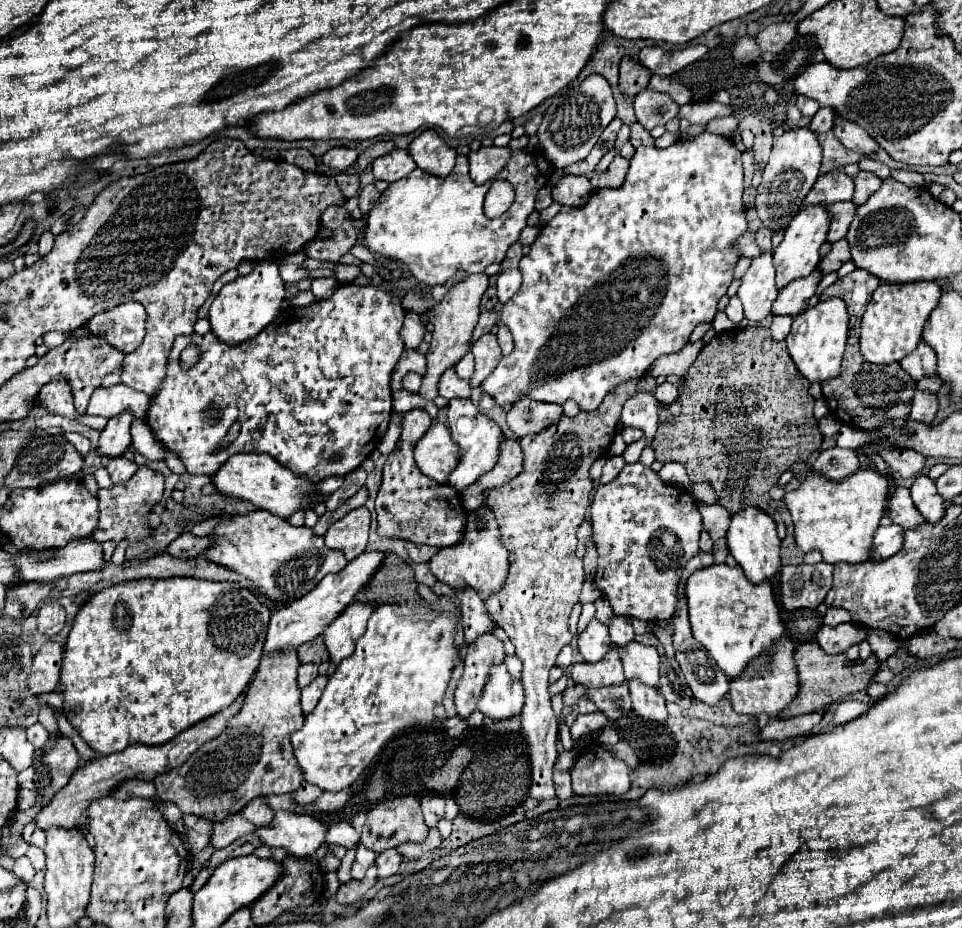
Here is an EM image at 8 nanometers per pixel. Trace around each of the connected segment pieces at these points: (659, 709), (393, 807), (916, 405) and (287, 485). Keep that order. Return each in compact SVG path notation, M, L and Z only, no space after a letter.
M628 681L630 697L632 697L632 711L650 721L666 721L668 711L664 705L664 697L658 689L642 685L640 681Z
M397 797L378 803L367 812L366 825L362 829L360 843L366 849L374 849L376 853L382 853L390 847L398 847L400 843L406 843L406 841L422 843L428 835L428 827L424 825L420 804L418 797Z
M918 389L916 395L914 395L914 401L912 401L910 419L928 425L936 417L936 411L938 411L938 397L936 395L930 395L930 393L922 393Z
M238 453L232 455L212 477L212 483L228 495L246 499L254 503L258 509L266 509L272 515L278 515L282 519L288 519L296 511L314 509L314 505L320 501L316 493L316 483L310 483L306 477L294 475L290 469L278 465L274 457L270 455L258 455L258 453Z

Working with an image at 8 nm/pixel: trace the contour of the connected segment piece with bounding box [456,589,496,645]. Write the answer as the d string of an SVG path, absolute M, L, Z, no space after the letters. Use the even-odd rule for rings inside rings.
M462 589L456 591L456 597L462 603L462 621L464 621L464 641L466 645L470 645L476 637L480 637L482 633L492 633L496 623L490 617L490 613L484 607L484 601L476 595L474 589Z

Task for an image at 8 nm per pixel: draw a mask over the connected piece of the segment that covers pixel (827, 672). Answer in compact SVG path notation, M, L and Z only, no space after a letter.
M804 643L800 647L796 647L794 651L794 659L796 659L796 669L798 669L798 679L800 679L800 689L798 689L798 697L794 697L794 701L784 709L784 713L778 713L780 719L788 719L794 715L802 715L802 713L812 713L818 709L824 709L856 691L864 691L872 677L876 675L878 669L878 659L876 655L870 655L866 661L846 661L846 655L828 655L820 649L820 645L816 643Z

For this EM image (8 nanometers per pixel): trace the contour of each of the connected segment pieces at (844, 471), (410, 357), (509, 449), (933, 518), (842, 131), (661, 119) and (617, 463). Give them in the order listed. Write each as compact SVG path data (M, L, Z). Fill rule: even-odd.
M832 447L822 451L818 459L812 463L812 471L832 481L842 481L852 473L856 473L858 469L860 469L858 453L854 449L842 449L842 447Z
M404 349L394 373L392 373L392 391L400 391L402 389L402 379L406 373L418 373L418 375L424 375L426 373L426 357L420 353L420 351L410 351L410 349Z
M504 439L498 465L492 471L488 471L484 477L480 477L476 483L484 489L502 487L510 483L514 477L518 477L518 473L522 473L522 461L524 461L524 455L518 441Z
M918 477L910 487L910 493L916 509L928 523L938 523L942 519L942 513L946 513L946 505L936 491L936 483L930 477Z
M842 117L834 119L834 135L846 149L854 149L860 153L870 153L878 149L878 143L860 127Z
M644 89L642 93L636 95L634 99L634 109L636 109L636 119L644 129L652 129L656 125L666 125L666 121L674 119L678 115L680 105L672 101L670 95L654 91L654 89Z
M608 457L604 469L602 469L602 477L600 477L600 483L607 484L618 477L618 473L622 471L624 467L624 459L622 457Z

